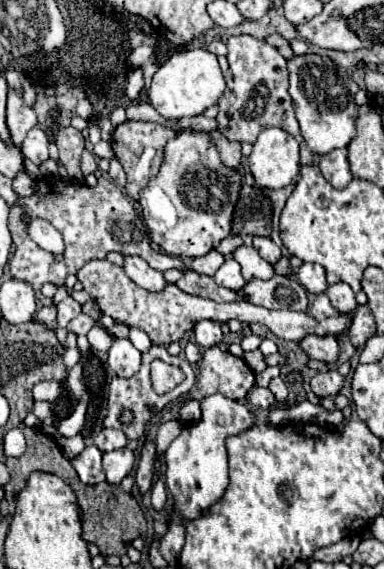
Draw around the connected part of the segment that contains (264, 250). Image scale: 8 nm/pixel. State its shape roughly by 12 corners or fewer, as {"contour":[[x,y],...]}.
{"contour":[[253,237],[253,247],[271,265],[281,249],[271,237]]}

